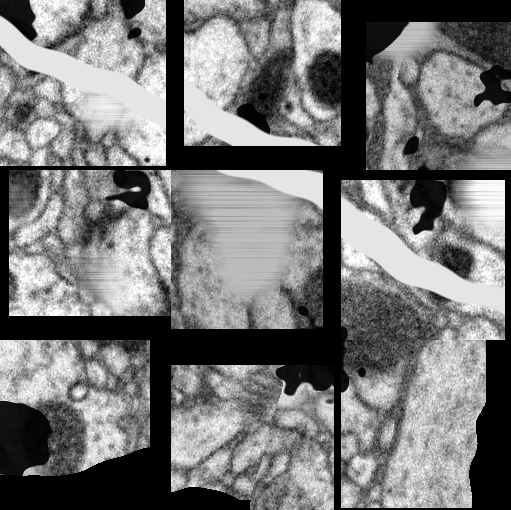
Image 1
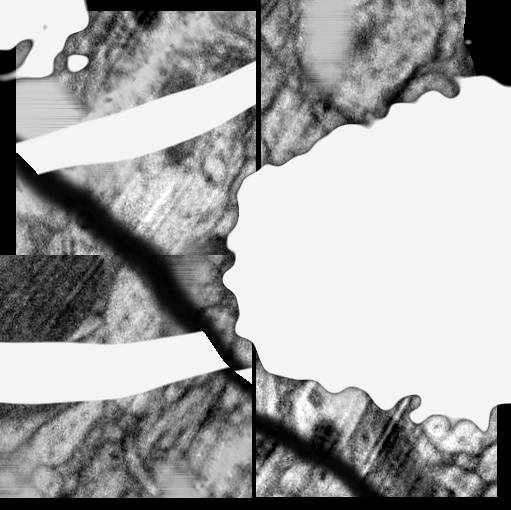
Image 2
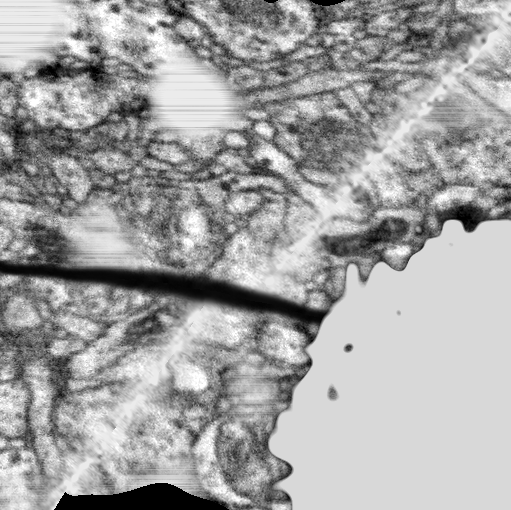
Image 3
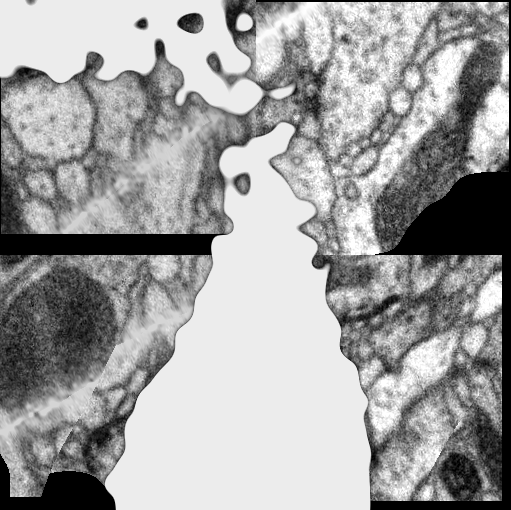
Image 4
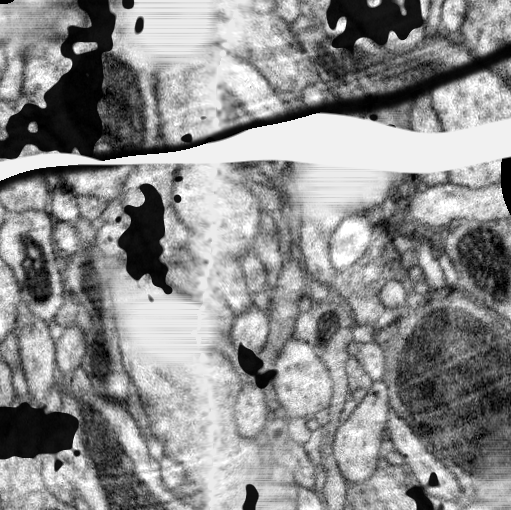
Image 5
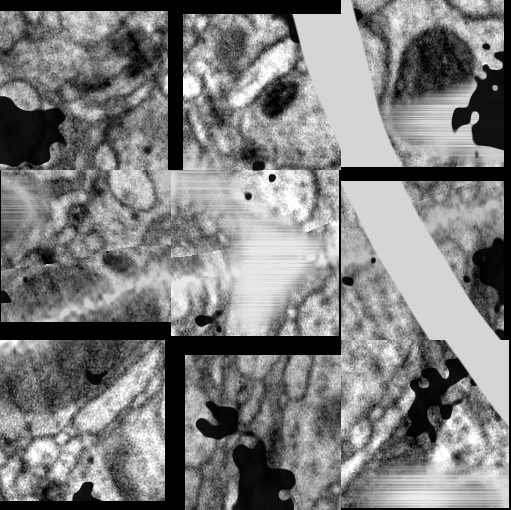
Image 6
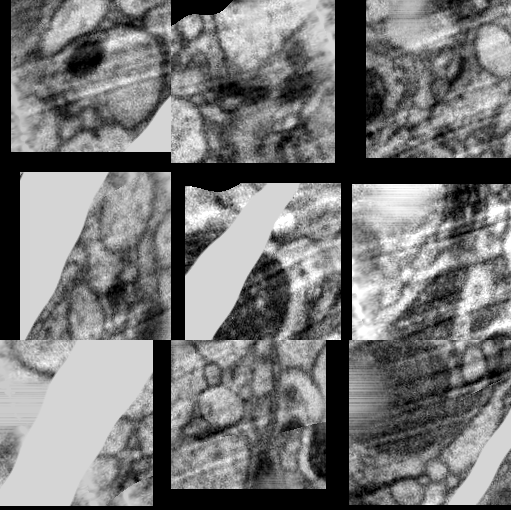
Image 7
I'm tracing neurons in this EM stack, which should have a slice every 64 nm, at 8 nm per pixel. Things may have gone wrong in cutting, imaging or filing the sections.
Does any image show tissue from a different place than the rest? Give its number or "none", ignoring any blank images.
3

